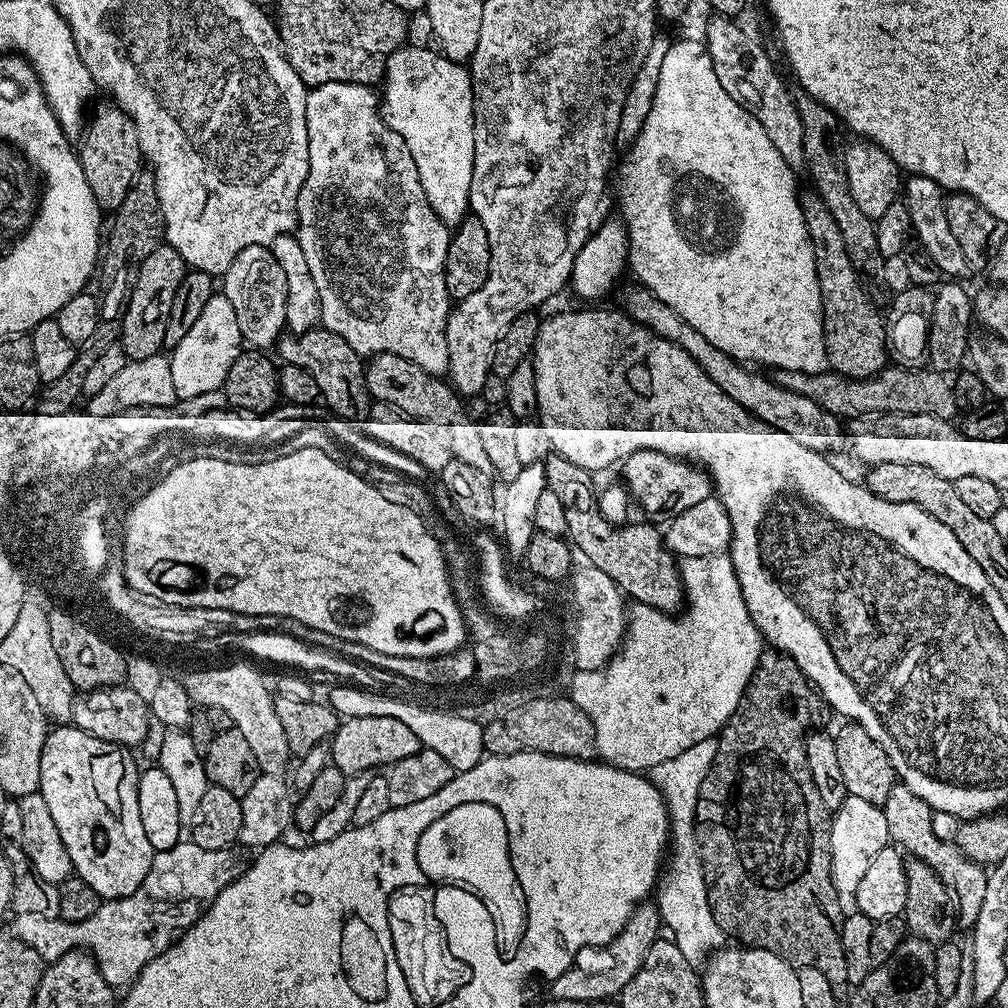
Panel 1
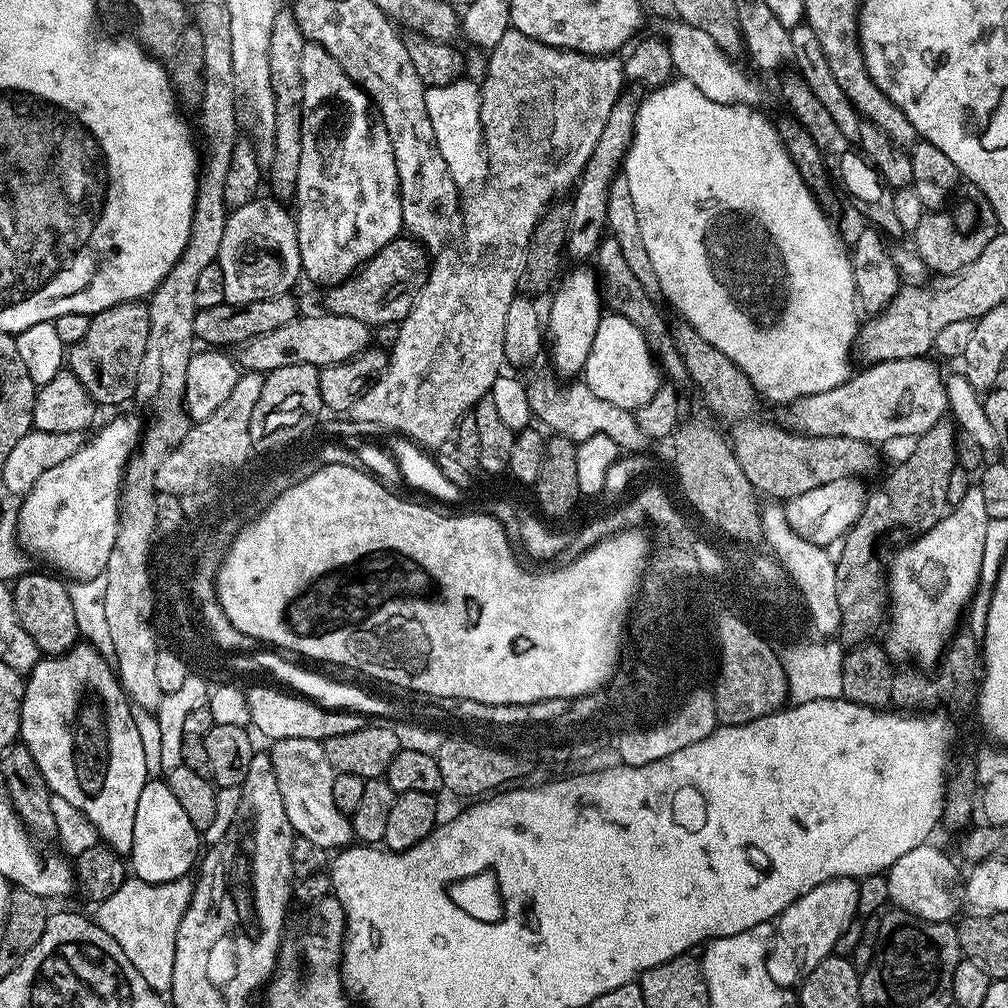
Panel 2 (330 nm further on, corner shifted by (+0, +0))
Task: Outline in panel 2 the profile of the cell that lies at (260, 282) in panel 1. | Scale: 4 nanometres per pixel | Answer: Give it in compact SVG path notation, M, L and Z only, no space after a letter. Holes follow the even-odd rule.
M253 198L233 207L228 214L226 230L222 230L218 263L226 282L224 299L237 306L289 295L296 279L302 276L293 213L289 209L287 212L284 209L287 207L279 199L260 199Z

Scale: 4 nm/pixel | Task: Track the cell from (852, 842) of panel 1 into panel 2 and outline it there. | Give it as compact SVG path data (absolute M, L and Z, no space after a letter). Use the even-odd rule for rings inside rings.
M852 878L827 880L802 894L778 917L778 939L768 954L768 970L770 978L774 978L780 988L791 989L799 985L818 962L833 955L839 936L856 916L859 889L859 883Z

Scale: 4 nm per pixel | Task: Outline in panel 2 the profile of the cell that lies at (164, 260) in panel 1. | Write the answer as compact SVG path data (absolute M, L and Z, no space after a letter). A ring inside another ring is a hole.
M127 300L115 304L96 313L82 342L67 349L67 367L78 378L78 382L86 386L97 405L124 404L136 396L138 370L142 366L142 354L146 354L146 338L150 338L147 303Z

